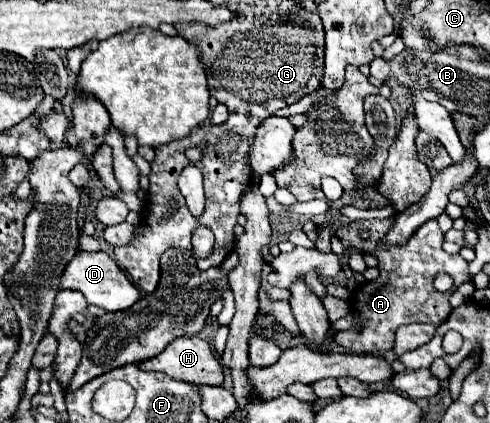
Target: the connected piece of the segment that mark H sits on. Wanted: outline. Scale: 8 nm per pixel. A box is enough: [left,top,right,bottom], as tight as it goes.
[138,336,224,386]

